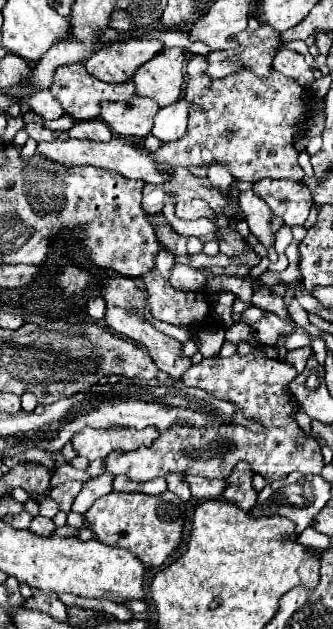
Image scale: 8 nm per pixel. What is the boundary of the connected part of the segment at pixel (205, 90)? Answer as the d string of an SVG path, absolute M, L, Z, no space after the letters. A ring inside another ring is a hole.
M193 55L187 61L187 87L185 87L185 99L193 103L189 109L189 123L187 123L187 133L183 139L163 143L157 151L147 151L135 141L127 141L121 137L113 137L107 143L95 143L95 141L53 141L53 143L39 143L37 153L43 153L45 157L51 157L59 161L61 165L73 167L73 165L93 165L99 169L109 169L115 171L123 177L129 179L143 179L145 183L165 183L169 177L175 173L175 167L209 167L209 165L223 165L229 169L233 179L237 181L259 181L263 177L269 179L303 179L305 173L297 163L297 149L295 149L295 139L299 137L299 131L305 129L305 123L309 119L307 115L307 105L301 103L303 95L307 93L305 87L299 87L295 79L289 79L281 75L279 71L271 71L271 75L263 81L255 77L253 73L239 71L233 77L227 79L211 79L207 75L207 59L203 55Z

